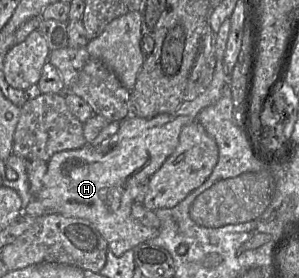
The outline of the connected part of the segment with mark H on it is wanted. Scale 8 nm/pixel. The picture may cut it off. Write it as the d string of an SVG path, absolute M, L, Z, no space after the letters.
M216 59L213 79L207 90L193 100L184 100L176 111L159 114L149 119L130 114L119 122L118 132L108 142L97 147L87 144L80 149L55 153L48 161L43 187L34 198L52 201L54 213L90 221L107 241L109 250L118 257L139 244L157 237L159 229L146 227L132 216L131 208L135 202L137 187L141 181L149 179L173 153L182 128L196 121L196 117L204 108L219 100L226 83L228 83L228 76L224 71L224 62Z

